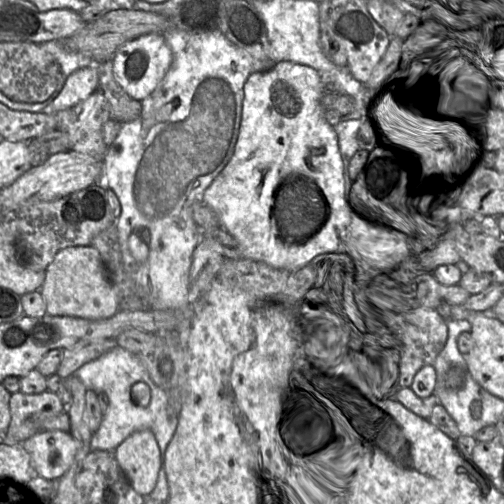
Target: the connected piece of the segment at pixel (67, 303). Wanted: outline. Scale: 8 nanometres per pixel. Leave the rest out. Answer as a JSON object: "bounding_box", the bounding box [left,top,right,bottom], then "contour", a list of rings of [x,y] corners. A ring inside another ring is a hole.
{"bounding_box":[39,245,120,320],"contour":[[[91,245],[69,246],[58,251],[45,269],[45,280],[39,291],[49,315],[98,320],[110,318],[120,310],[119,294],[108,277],[99,251]]]}

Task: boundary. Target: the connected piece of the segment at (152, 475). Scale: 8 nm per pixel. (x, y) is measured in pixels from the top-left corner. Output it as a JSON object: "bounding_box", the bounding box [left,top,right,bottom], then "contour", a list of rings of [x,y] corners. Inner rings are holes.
{"bounding_box":[114,431,161,496],"contour":[[[152,431],[134,432],[114,450],[114,456],[133,489],[148,496],[161,468],[159,445]]]}

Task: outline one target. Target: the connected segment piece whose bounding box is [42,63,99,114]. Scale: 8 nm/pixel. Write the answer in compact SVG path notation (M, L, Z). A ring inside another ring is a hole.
M96 64L77 69L67 78L61 93L42 111L54 114L75 106L99 89Z

